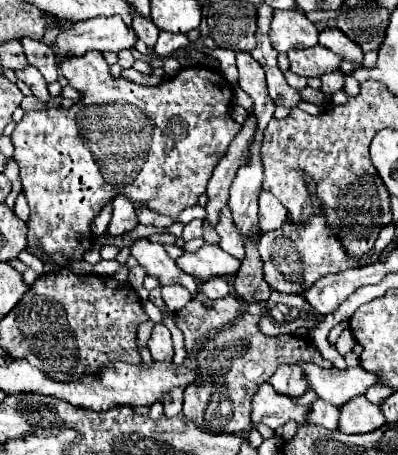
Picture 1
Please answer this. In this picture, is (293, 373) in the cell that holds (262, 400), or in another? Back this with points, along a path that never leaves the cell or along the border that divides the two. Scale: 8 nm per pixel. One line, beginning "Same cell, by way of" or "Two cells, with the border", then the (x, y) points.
Two cells, with the border (268, 383), (270, 383), (273, 386), (273, 389), (278, 394), (288, 395), (288, 398), (294, 399)

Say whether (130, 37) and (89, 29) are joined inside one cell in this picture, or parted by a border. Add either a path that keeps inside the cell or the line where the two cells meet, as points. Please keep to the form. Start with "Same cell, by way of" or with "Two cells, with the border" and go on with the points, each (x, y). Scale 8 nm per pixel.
Same cell, by way of (108, 29)

